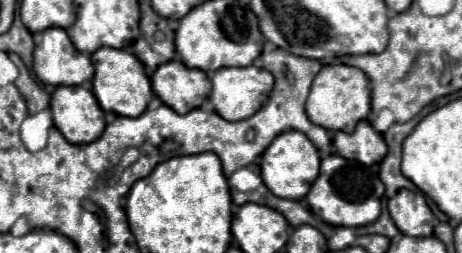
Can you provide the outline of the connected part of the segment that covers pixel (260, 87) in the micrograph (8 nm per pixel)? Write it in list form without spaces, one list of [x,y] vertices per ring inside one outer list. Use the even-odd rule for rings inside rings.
[[[257,66],[219,68],[213,72],[211,82],[213,82],[213,92],[211,92],[209,100],[225,120],[245,120],[245,118],[253,116],[263,106],[263,102],[269,98],[271,90],[273,90],[271,72],[257,68]]]

